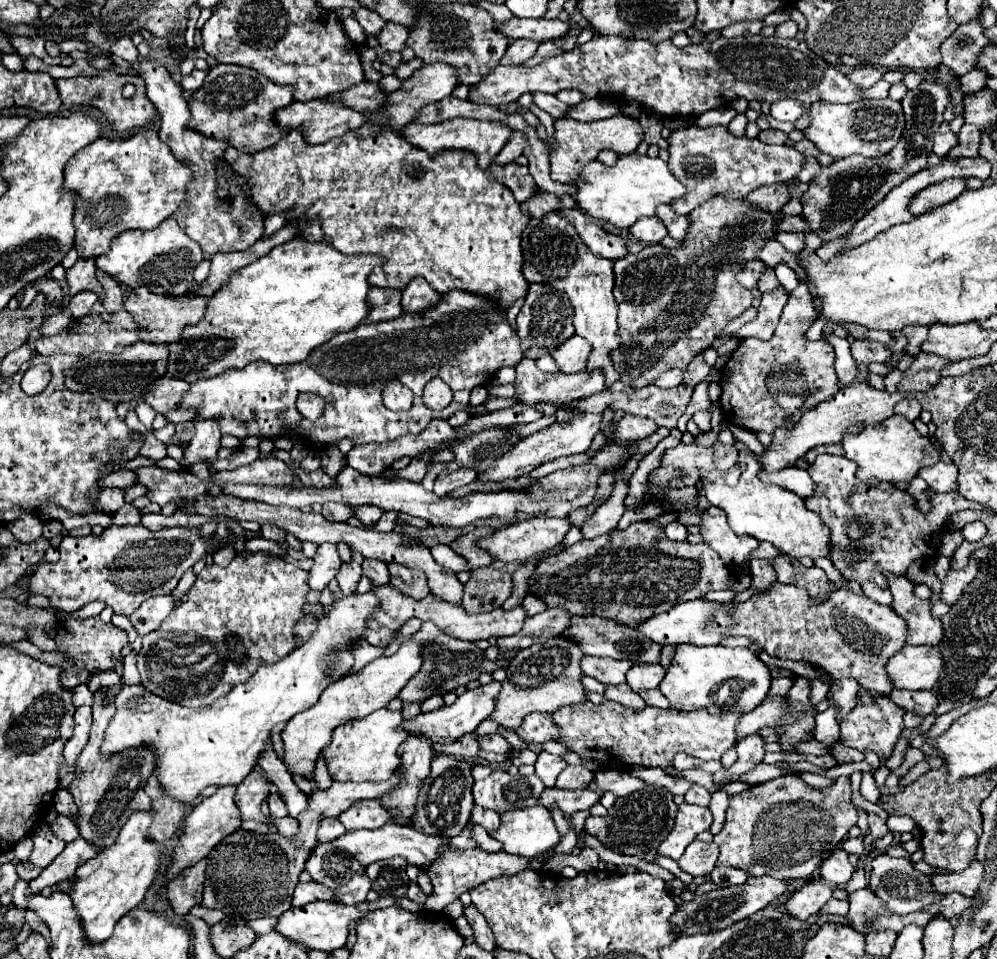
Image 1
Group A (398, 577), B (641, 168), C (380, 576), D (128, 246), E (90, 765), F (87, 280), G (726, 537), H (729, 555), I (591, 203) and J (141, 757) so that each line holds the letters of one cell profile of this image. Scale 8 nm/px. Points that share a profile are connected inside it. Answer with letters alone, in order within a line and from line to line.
A
B I
C
D
E J
F
G H

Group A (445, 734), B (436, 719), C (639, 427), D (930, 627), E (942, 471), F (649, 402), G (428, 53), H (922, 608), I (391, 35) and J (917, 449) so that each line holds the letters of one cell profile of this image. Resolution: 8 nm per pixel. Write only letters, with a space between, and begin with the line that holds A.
A B
C
D H
E
F
G
I
J

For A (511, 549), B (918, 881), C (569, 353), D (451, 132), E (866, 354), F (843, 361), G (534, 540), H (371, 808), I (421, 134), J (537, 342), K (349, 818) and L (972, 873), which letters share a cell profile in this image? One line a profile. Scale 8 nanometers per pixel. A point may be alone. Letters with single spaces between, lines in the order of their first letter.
A G
B
C
D I
E
F
H K
J
L

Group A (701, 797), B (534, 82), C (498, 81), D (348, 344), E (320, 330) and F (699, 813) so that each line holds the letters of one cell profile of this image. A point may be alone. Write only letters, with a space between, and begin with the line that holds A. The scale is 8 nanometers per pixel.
A
B C
D
E
F

